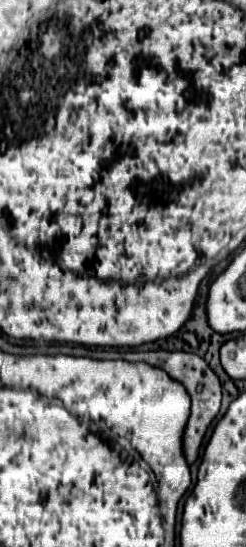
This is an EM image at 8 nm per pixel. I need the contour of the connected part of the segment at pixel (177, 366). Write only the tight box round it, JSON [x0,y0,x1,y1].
[169,352,221,464]

